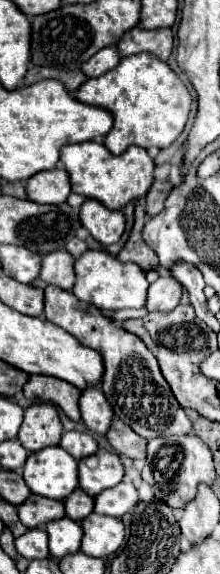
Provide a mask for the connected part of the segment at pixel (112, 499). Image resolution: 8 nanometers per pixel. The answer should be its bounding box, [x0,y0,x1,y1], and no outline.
[94,483,138,517]

